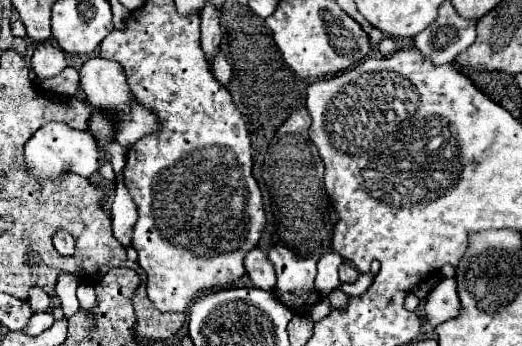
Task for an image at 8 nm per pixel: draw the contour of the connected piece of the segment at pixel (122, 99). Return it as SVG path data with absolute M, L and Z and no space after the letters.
M90 57L82 67L80 67L80 87L86 93L86 99L104 111L112 111L116 113L116 121L118 121L118 135L116 141L122 147L130 147L132 143L136 143L142 135L152 133L158 127L158 121L154 119L154 113L150 113L146 107L138 105L132 91L128 89L128 83L124 79L124 71L118 63L102 59L102 57Z

